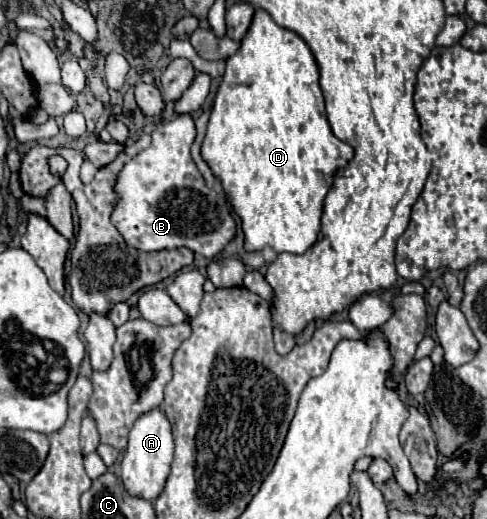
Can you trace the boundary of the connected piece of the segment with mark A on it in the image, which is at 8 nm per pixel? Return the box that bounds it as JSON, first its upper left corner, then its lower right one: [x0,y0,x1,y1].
[121,409,173,501]

